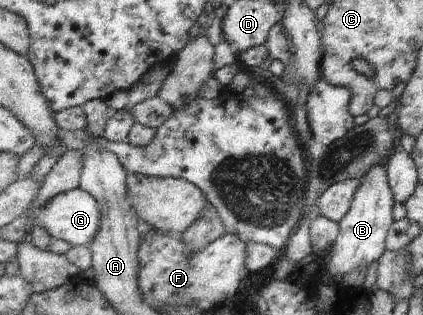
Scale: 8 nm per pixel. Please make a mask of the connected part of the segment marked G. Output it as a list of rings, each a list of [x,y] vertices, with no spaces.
[[[81,187],[57,194],[43,208],[35,208],[35,212],[37,212],[37,226],[45,226],[45,230],[51,236],[65,240],[71,247],[89,247],[93,240],[99,236],[101,224],[103,224],[103,212],[101,212],[97,200]]]

